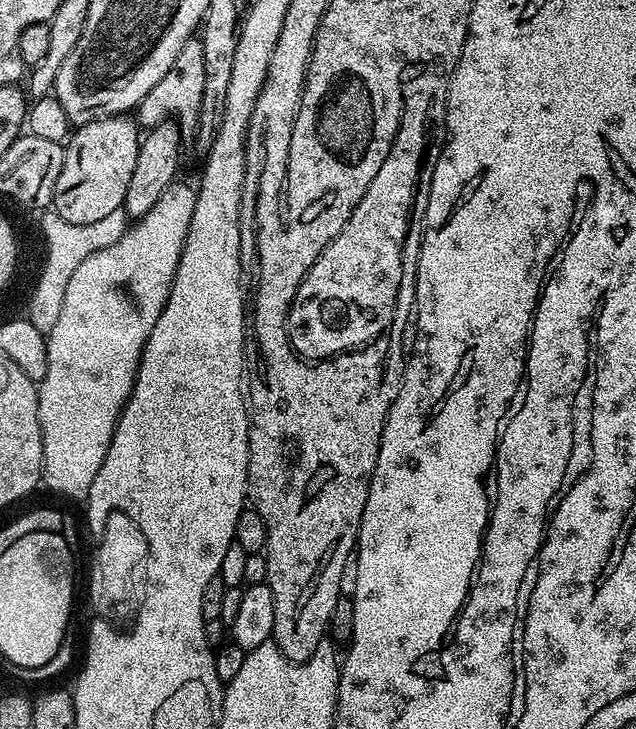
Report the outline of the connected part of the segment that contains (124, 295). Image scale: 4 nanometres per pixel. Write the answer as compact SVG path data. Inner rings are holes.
M183 182L171 184L166 194L154 202L150 211L139 217L122 234L120 241L91 254L71 275L58 322L46 336L48 369L46 378L38 384L40 433L44 451L42 484L60 496L83 501L98 470L102 470L102 462L106 458L106 450L110 450L120 411L128 401L136 381L142 350L154 330L154 322L158 322L158 314L162 314L166 306L166 298L170 298L174 274L186 246L190 218L194 218L195 205L196 188L193 185Z

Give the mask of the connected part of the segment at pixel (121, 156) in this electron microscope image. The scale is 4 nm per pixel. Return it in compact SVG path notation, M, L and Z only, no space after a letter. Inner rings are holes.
M127 115L107 116L89 124L81 124L69 135L62 174L58 174L51 202L51 207L66 222L95 222L123 208L126 186L130 186L130 174L134 174L134 162L138 162L142 139L137 121L128 119L132 118Z

